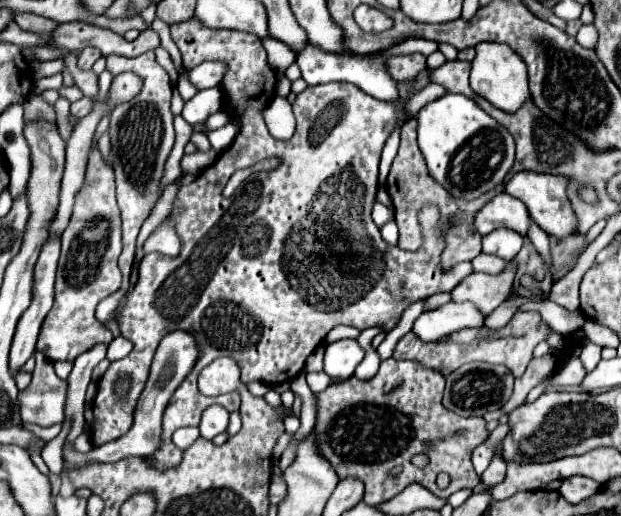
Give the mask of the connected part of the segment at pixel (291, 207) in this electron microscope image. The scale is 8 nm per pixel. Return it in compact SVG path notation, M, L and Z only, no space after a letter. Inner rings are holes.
M194 17L186 22L171 25L170 31L172 40L174 40L176 46L180 48L182 64L187 70L207 60L210 60L210 62L212 62L212 60L220 60L220 62L224 62L224 64L228 66L228 70L226 70L226 74L224 74L224 78L222 78L222 82L220 82L222 92L224 92L224 96L226 96L226 108L224 108L224 112L240 122L240 132L238 132L236 140L230 144L230 150L228 150L228 148L222 150L220 156L216 158L216 162L214 162L212 166L208 166L206 170L202 170L200 176L198 176L194 182L190 182L190 184L186 184L186 186L182 186L182 188L178 190L178 194L176 194L176 198L174 198L174 204L172 204L172 212L170 212L170 216L168 216L166 220L174 222L174 228L176 228L176 232L178 232L178 236L180 236L180 240L182 240L180 254L174 256L174 258L164 256L164 254L148 254L148 256L142 258L140 268L138 268L138 282L136 282L136 286L132 286L132 292L126 294L126 302L120 306L118 316L116 316L120 334L122 334L124 338L128 338L128 340L134 344L134 348L132 348L132 352L130 352L126 358L116 360L116 362L110 364L110 368L106 370L106 374L104 374L102 380L100 380L100 388L98 388L98 394L96 394L96 398L94 398L94 426L96 426L96 428L94 428L94 432L92 432L92 442L94 442L94 446L102 446L102 444L106 444L106 442L112 442L112 440L120 438L124 432L128 432L128 430L132 428L132 422L134 422L134 408L136 408L136 402L138 402L140 392L144 390L144 384L146 384L146 378L148 378L148 370L150 370L150 362L152 362L152 356L154 356L154 352L156 352L158 342L162 340L162 336L164 336L166 332L178 330L178 328L184 328L184 330L188 330L188 332L194 334L196 344L198 344L198 350L200 350L198 362L196 362L196 366L192 368L192 372L186 376L184 384L180 384L180 388L174 392L174 396L170 398L170 402L168 402L168 406L166 406L166 412L164 412L164 418L162 418L164 442L162 442L160 450L156 450L156 454L147 457L150 464L158 471L176 467L182 461L183 452L171 441L172 432L174 432L176 428L182 428L182 426L198 426L198 424L200 424L200 418L202 418L202 412L204 412L208 406L212 406L216 403L225 407L230 413L239 410L241 399L238 392L234 391L217 397L214 396L214 398L208 398L208 396L202 396L202 394L200 394L200 390L198 390L198 374L200 374L200 370L202 370L204 366L208 366L212 360L220 358L220 356L228 356L228 358L236 360L236 363L240 366L240 378L242 383L247 384L252 382L252 380L262 380L262 382L272 382L272 384L274 384L274 382L280 382L280 384L282 384L282 382L286 382L286 380L296 378L296 376L304 370L306 358L320 346L320 342L324 342L326 334L328 334L334 326L346 324L346 326L354 326L354 328L358 328L358 330L376 326L376 328L382 328L384 332L388 332L388 330L396 328L396 324L400 322L402 312L404 312L410 304L420 302L420 300L424 300L424 298L428 298L428 296L432 296L432 294L438 294L438 292L450 292L450 290L454 290L468 274L472 274L472 264L470 264L470 262L460 262L460 264L452 266L452 270L448 270L448 272L444 272L444 270L440 268L440 252L442 252L444 244L442 244L442 238L440 238L438 208L436 208L436 206L430 204L430 206L426 206L426 208L420 210L420 224L422 224L422 230L424 230L424 232L430 232L430 236L424 234L424 244L426 244L426 242L430 242L430 244L424 246L424 252L412 252L412 270L388 270L388 254L384 254L384 252L386 252L386 242L384 242L384 238L380 236L378 226L376 226L376 224L372 222L372 218L370 218L370 210L372 210L372 204L374 204L374 198L376 198L376 190L378 190L378 164L380 164L382 148L384 148L388 136L392 134L394 126L398 124L398 114L400 114L400 112L406 112L408 100L410 100L416 92L420 92L424 86L428 86L428 84L432 82L432 80L428 78L428 74L432 74L432 68L422 70L422 72L414 78L414 82L398 82L400 102L380 102L380 100L376 100L376 98L364 94L364 92L362 92L360 88L356 88L354 84L318 84L318 86L308 86L303 92L297 95L296 102L292 104L294 116L296 116L296 132L294 132L294 136L292 136L290 140L260 138L260 98L272 98L272 96L274 96L274 86L276 86L276 74L272 72L272 68L270 68L270 64L268 64L268 60L266 60L266 50L264 50L260 38L256 38L254 34L248 34L248 32L238 32L238 30L212 30L212 28L206 28L206 26ZM266 158L280 158L280 166L274 168L274 170L268 170L268 172L262 170L262 172L250 174L248 180L244 180L244 182L238 186L238 190L236 190L230 198L224 198L224 196L222 196L222 190L224 190L228 178L230 178L236 170L240 170L240 168L250 168L250 166L254 166L254 164L258 164L258 162L262 162L262 160L266 160ZM122 374L130 374L130 376L132 376L132 390L130 390L130 394L128 394L128 398L126 398L124 402L116 402L116 398L114 398L114 394L112 394L112 386L114 386L114 382L118 380L118 376L122 376Z

